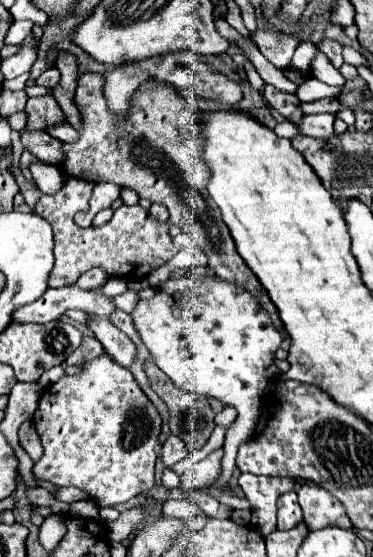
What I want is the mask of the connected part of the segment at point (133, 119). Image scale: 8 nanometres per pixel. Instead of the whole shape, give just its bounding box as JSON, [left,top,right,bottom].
[59,71,285,335]

